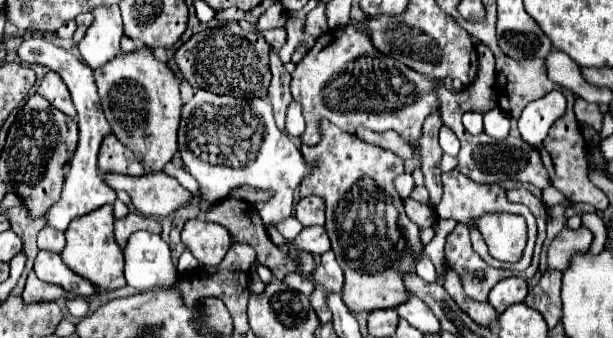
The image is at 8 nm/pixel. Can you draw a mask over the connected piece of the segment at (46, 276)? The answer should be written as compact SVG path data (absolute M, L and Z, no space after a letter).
M39 252L35 258L35 274L41 282L61 286L67 292L73 292L75 296L87 298L93 296L95 290L85 282L85 278L73 274L61 260L59 254L49 254L49 252Z

